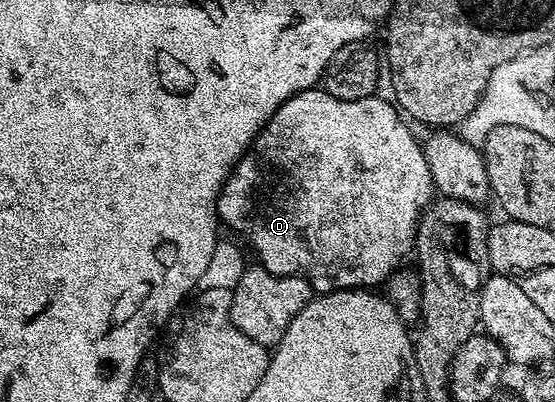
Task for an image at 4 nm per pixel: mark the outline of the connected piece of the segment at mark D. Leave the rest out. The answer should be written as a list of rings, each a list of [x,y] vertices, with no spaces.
[[[321,87],[304,89],[283,104],[283,113],[274,113],[267,120],[267,126],[255,137],[253,148],[235,162],[227,180],[223,182],[222,189],[219,190],[219,197],[215,200],[215,212],[222,224],[224,221],[233,232],[240,233],[247,240],[247,245],[255,252],[256,259],[260,261],[256,262],[263,272],[272,273],[274,277],[301,277],[316,294],[322,295],[332,291],[382,286],[387,278],[400,268],[399,260],[406,249],[408,252],[412,248],[421,220],[419,212],[427,201],[429,174],[422,148],[418,144],[415,146],[410,131],[403,126],[404,118],[397,112],[396,106],[390,100],[387,101],[382,101],[379,95],[362,97],[356,101],[342,101],[333,99]]]

